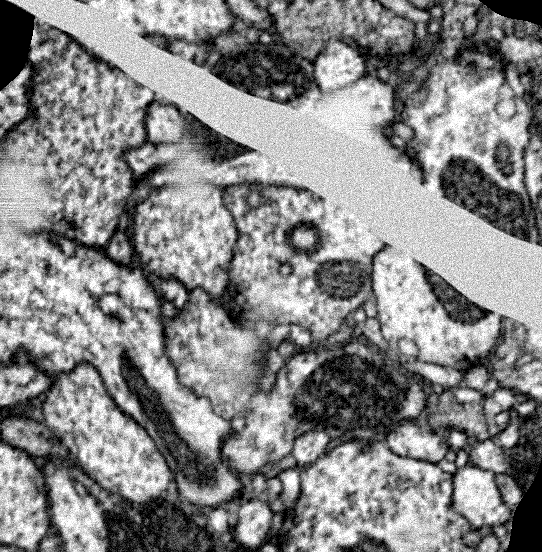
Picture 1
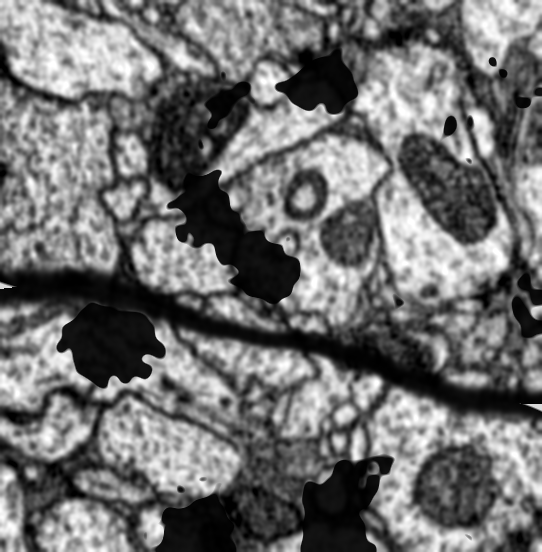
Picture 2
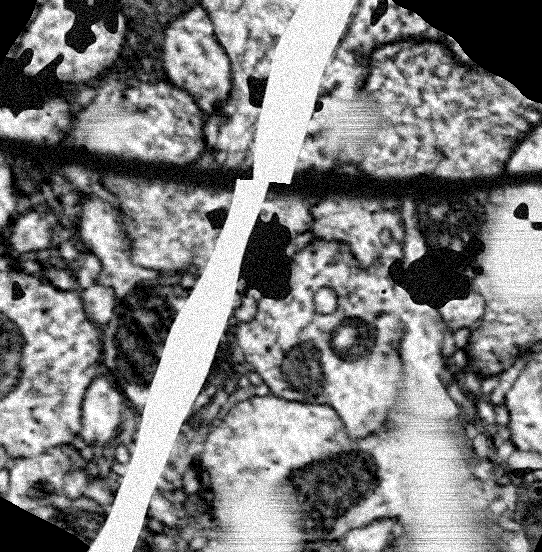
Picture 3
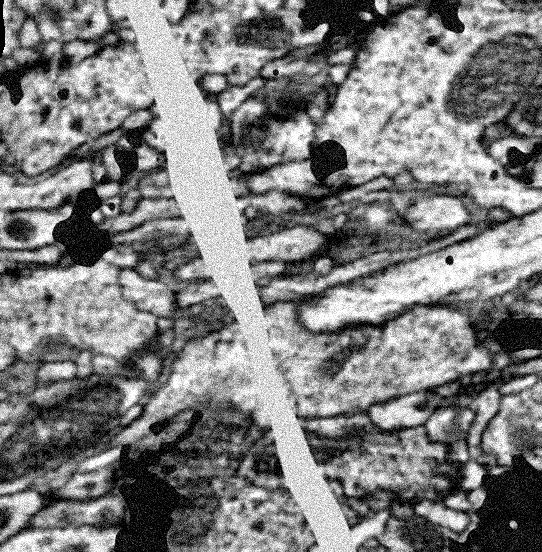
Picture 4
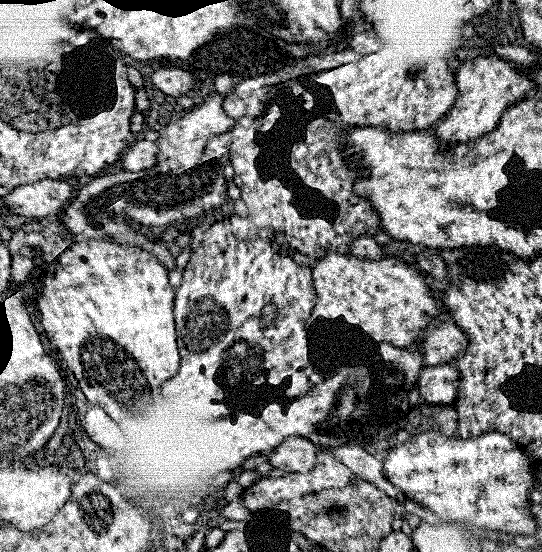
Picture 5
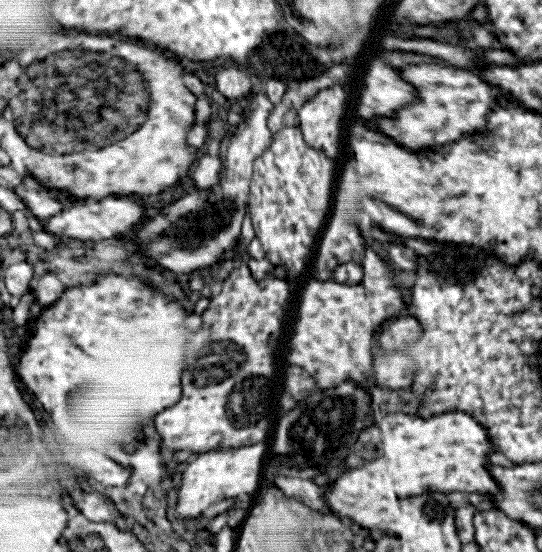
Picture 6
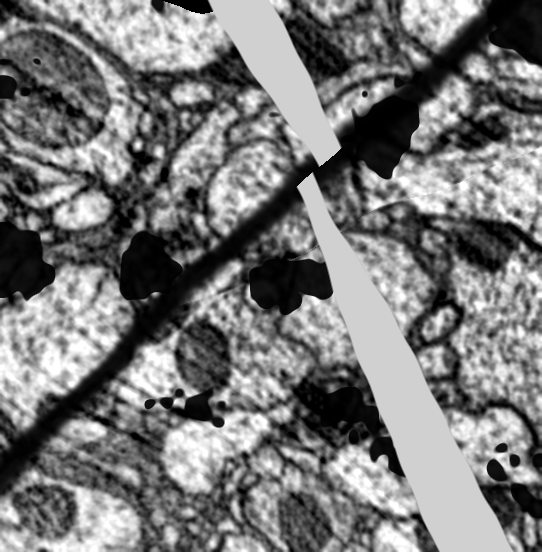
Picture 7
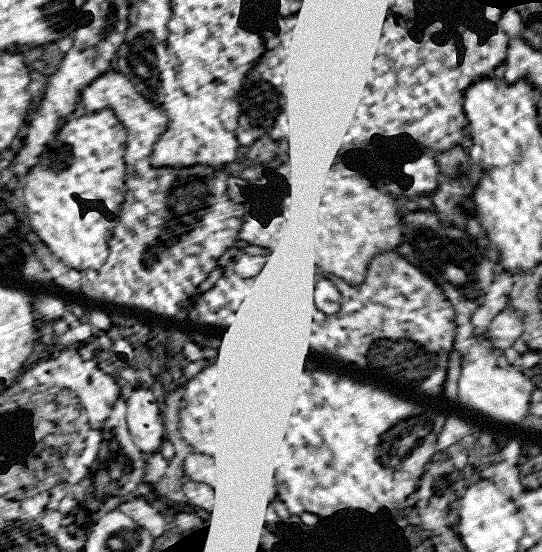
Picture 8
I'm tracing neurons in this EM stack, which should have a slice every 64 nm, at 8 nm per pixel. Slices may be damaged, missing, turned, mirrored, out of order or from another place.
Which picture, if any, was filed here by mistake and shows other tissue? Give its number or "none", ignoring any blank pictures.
4

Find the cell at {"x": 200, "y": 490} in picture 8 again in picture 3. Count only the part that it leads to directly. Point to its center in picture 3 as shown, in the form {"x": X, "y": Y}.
{"x": 157, "y": 506}

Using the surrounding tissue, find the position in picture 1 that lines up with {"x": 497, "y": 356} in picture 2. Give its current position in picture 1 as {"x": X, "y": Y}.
{"x": 453, "y": 429}

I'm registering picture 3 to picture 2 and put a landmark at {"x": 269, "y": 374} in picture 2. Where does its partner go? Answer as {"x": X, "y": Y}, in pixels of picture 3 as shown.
{"x": 172, "y": 217}

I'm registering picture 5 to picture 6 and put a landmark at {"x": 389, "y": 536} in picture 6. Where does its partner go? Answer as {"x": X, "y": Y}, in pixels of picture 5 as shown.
{"x": 427, "y": 518}

